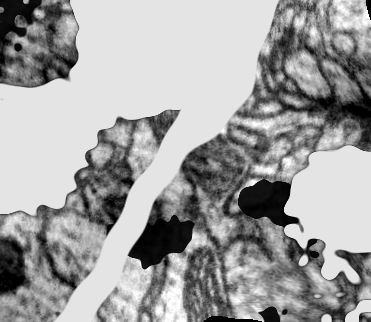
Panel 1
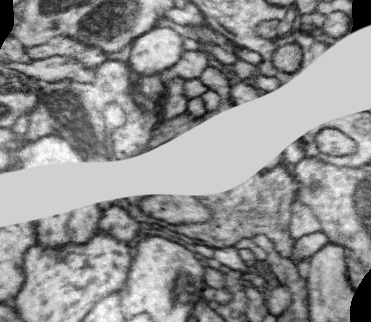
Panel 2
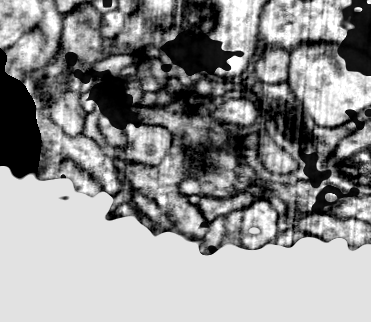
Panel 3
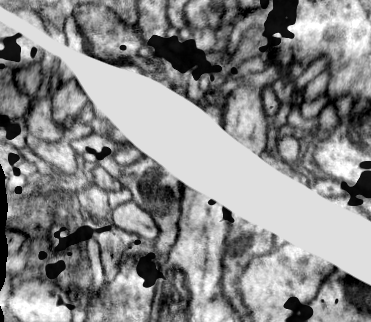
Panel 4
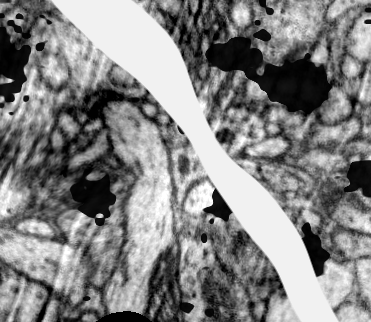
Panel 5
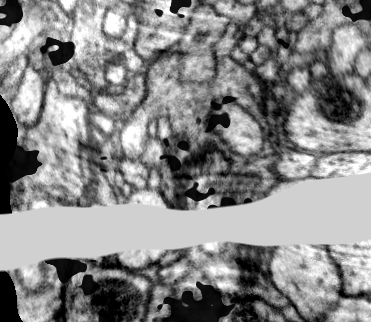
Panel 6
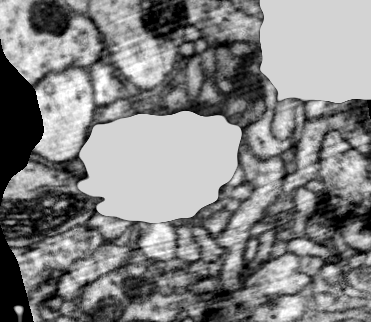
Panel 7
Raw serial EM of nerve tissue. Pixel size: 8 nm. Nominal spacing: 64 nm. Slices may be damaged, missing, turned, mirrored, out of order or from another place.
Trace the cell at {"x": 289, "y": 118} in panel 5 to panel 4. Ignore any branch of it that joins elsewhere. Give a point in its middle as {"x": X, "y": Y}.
{"x": 97, "y": 144}

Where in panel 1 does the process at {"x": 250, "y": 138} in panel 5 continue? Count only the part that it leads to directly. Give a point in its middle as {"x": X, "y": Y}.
{"x": 218, "y": 163}

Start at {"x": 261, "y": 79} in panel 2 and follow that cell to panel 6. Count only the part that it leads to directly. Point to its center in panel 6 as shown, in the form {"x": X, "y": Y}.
{"x": 115, "y": 72}

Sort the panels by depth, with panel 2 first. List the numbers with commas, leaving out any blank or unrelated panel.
2, 6, 3, 7, 1, 4, 5

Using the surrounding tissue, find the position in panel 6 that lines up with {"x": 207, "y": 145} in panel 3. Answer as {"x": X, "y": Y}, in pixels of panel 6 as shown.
{"x": 204, "y": 116}

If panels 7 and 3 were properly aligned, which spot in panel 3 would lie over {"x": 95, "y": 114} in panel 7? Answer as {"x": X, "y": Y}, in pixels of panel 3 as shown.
{"x": 289, "y": 84}

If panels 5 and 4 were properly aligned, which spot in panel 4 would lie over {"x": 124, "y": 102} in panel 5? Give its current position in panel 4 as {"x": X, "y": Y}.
{"x": 254, "y": 67}

